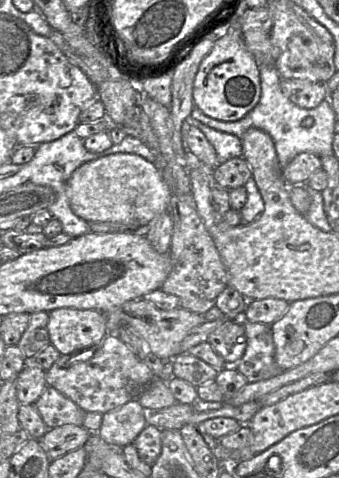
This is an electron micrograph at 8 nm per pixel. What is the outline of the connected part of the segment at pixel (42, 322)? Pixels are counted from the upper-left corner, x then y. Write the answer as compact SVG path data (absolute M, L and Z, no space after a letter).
M39 311L30 314L27 329L17 344L26 361L31 361L44 347L51 344L48 322L48 312Z

